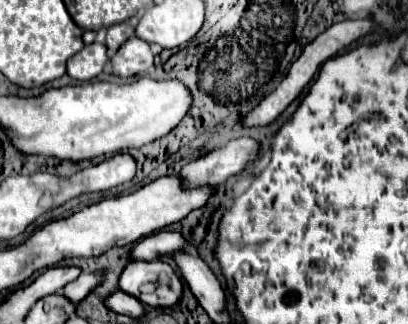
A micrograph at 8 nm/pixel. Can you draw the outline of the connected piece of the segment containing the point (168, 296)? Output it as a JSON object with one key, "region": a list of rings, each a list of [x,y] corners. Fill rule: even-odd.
{"region":[[[130,262],[120,276],[120,290],[150,308],[172,308],[184,296],[184,284],[168,262]]]}

